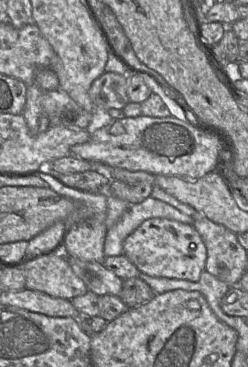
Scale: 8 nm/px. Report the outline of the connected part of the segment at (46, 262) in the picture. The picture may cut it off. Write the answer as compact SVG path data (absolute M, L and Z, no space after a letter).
M62 249L36 257L19 267L25 274L25 289L68 300L88 291L86 284L74 274Z

